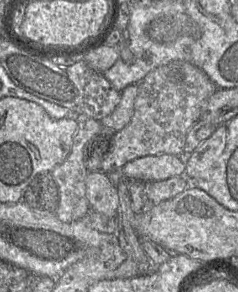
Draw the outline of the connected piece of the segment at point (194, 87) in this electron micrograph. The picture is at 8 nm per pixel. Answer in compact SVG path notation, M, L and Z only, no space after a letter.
M186 61L157 67L137 85L131 120L113 135L103 155L100 172L105 174L119 172L126 163L144 156L183 156L188 131L198 122L206 101L218 89L203 70Z

